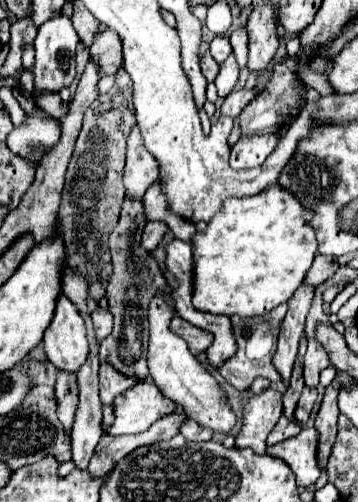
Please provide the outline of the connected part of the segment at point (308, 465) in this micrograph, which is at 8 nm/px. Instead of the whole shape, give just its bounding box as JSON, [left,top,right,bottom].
[266,428,320,486]

